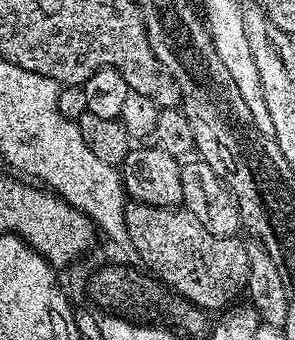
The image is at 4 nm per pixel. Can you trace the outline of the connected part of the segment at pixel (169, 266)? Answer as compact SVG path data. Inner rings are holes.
M129 201L126 208L126 224L128 225L128 241L131 249L136 249L136 254L149 266L155 277L169 291L177 290L179 297L186 302L192 302L205 312L223 311L233 305L236 298L241 297L242 291L248 285L248 273L250 272L250 260L248 259L249 247L240 243L239 237L223 238L214 236L214 232L206 232L202 220L194 216L194 212L183 208L158 208L150 204Z

